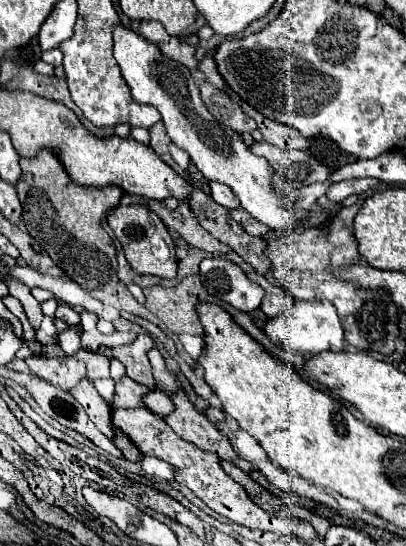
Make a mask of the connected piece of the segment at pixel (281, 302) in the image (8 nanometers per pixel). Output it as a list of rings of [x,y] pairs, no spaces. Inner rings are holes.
[[[244,268],[244,272],[246,272],[246,276],[248,276],[252,282],[256,282],[256,284],[260,284],[260,286],[264,288],[264,300],[262,300],[262,304],[260,304],[260,310],[262,310],[268,318],[274,318],[274,316],[286,312],[288,306],[292,306],[292,298],[288,296],[288,292],[280,290],[280,288],[278,288],[276,284],[272,284],[272,282],[268,282],[268,280],[266,280],[264,276],[260,276],[256,270],[246,270],[246,268]]]

